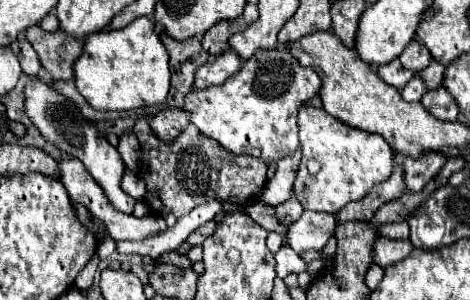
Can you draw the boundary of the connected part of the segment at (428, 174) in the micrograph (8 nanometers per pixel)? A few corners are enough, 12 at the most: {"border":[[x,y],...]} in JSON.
{"border":[[443,155],[403,157],[405,185],[421,191],[445,165]]}

